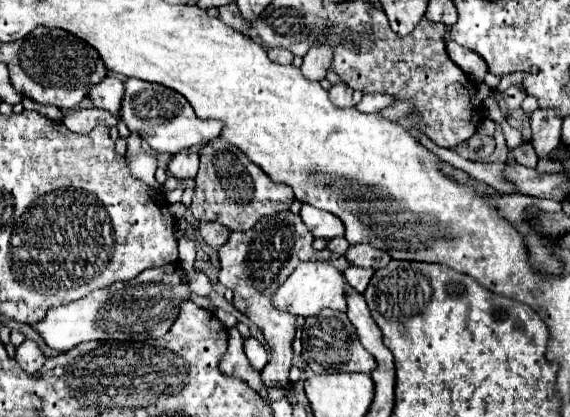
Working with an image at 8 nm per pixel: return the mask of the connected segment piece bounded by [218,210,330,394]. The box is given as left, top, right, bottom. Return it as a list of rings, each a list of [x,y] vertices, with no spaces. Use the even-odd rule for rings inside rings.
[[[280,212],[270,218],[262,218],[248,232],[232,232],[228,242],[218,250],[220,252],[220,282],[234,292],[234,308],[248,316],[264,334],[268,346],[272,348],[272,358],[262,370],[264,386],[278,386],[292,394],[292,382],[288,372],[292,368],[292,340],[296,334],[294,320],[290,312],[280,312],[272,306],[272,294],[280,288],[280,284],[290,276],[292,268],[304,260],[328,260],[330,252],[316,252],[312,248],[314,236],[304,226],[298,214]]]

